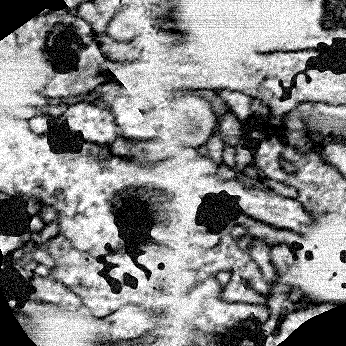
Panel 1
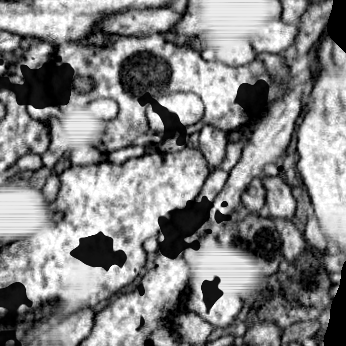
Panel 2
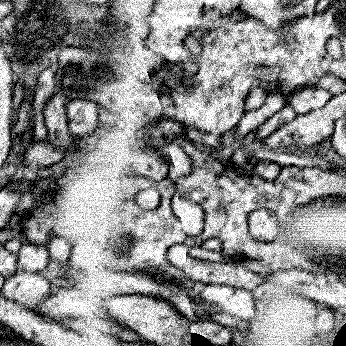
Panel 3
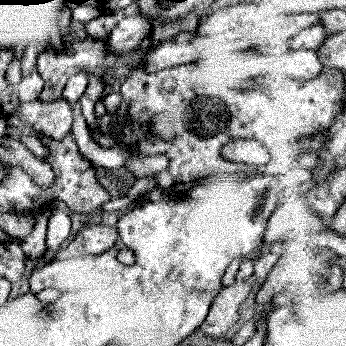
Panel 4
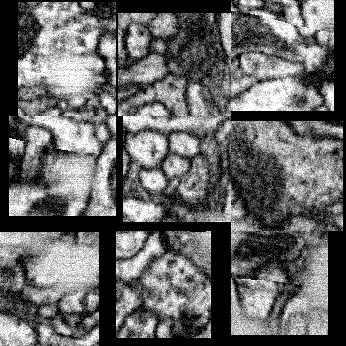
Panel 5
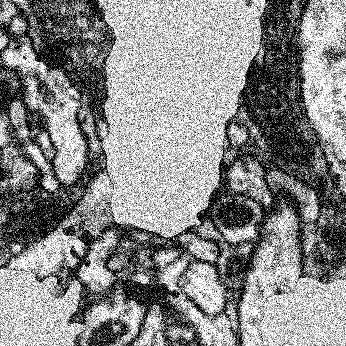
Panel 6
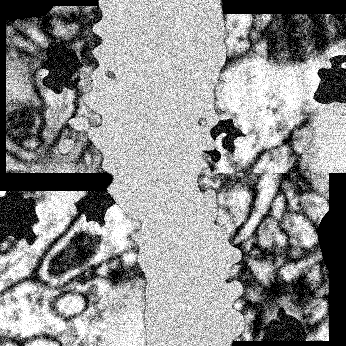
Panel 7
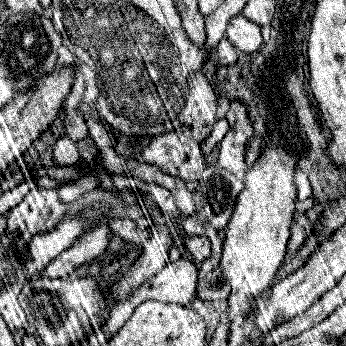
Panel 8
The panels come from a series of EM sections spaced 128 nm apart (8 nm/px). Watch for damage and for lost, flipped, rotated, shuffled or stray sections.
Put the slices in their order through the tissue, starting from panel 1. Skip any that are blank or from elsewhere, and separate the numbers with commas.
1, 7, 4, 2, 3, 5, 6, 8

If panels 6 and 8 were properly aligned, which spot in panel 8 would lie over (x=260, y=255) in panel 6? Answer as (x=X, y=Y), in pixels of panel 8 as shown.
(x=240, y=239)

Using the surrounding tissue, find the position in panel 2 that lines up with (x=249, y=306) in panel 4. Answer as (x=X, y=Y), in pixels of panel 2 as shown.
(x=185, y=264)

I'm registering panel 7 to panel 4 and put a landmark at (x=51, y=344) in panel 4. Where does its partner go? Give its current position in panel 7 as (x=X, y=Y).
(x=294, y=92)

